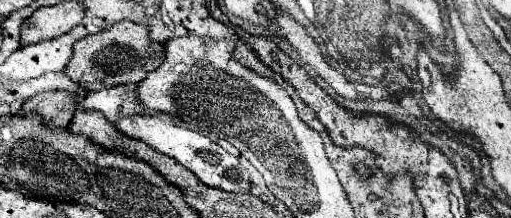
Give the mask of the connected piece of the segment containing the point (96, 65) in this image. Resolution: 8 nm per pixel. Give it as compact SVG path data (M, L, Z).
M117 22L111 28L75 42L65 74L85 92L99 92L119 84L139 84L163 60L163 44L149 40L149 30L135 22Z

